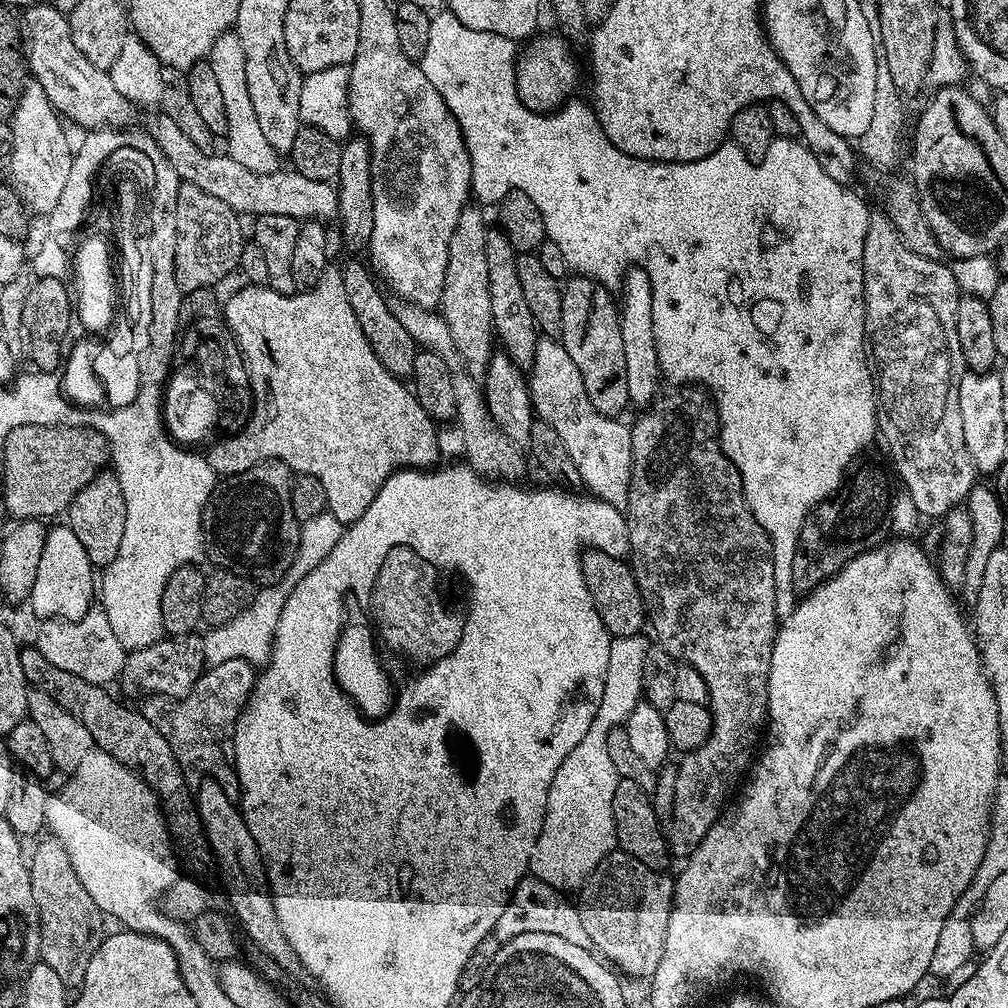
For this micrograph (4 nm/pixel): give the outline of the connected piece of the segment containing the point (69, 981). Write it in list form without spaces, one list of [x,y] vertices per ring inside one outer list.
[[[44,834],[35,841],[36,849],[31,849],[28,869],[30,870],[30,890],[34,890],[34,902],[38,910],[38,922],[40,923],[40,956],[43,963],[49,964],[62,978],[65,986],[79,986],[84,981],[88,959],[98,950],[98,946],[103,942],[106,929],[104,929],[105,913],[86,894],[86,886],[78,882],[78,874],[74,874],[74,866],[70,866],[70,858],[58,842],[58,838],[51,834]]]

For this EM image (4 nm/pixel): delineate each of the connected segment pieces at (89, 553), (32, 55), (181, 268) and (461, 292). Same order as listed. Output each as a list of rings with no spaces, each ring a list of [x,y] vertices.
[[[105,470],[95,476],[82,490],[78,490],[76,499],[66,510],[66,527],[74,530],[74,535],[78,537],[78,542],[82,542],[82,550],[86,550],[86,558],[97,569],[107,568],[110,562],[118,554],[118,546],[122,546],[122,534],[126,534],[126,498],[122,498],[122,486],[112,470]]]
[[[52,2],[29,3],[22,12],[22,40],[26,45],[26,64],[31,75],[46,90],[52,107],[65,121],[77,124],[87,130],[116,130],[128,126],[132,120],[134,105],[127,100],[112,81],[111,71],[103,72],[74,46],[70,38],[70,26],[65,13],[58,11]]]
[[[181,183],[176,203],[176,245],[174,270],[181,293],[212,288],[237,271],[240,251],[246,243],[246,232],[240,229],[241,217],[226,202],[213,198],[193,184]]]
[[[476,206],[465,208],[458,218],[454,238],[450,238],[450,254],[446,262],[446,282],[438,311],[450,326],[450,335],[458,354],[462,354],[464,365],[471,376],[480,378],[488,369],[494,351],[494,333],[490,314],[490,274],[486,274],[486,234],[484,216]]]

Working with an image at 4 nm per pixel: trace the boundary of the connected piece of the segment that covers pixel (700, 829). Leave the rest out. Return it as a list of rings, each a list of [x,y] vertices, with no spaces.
[[[680,386],[675,391],[676,393],[673,396],[668,396],[665,400],[663,398],[653,400],[647,408],[639,413],[640,417],[636,421],[631,421],[632,477],[630,478],[630,494],[628,495],[626,515],[628,517],[628,533],[630,534],[630,542],[628,543],[630,567],[634,578],[638,582],[638,590],[642,594],[646,620],[650,625],[650,632],[651,628],[653,632],[651,632],[651,635],[654,640],[654,635],[656,635],[655,643],[667,650],[673,660],[694,666],[694,670],[698,670],[698,674],[702,674],[702,682],[706,682],[708,687],[707,705],[712,714],[710,738],[706,738],[706,742],[702,742],[702,746],[698,746],[694,752],[687,753],[679,761],[677,786],[674,791],[673,816],[666,824],[669,853],[673,857],[687,858],[692,855],[692,851],[699,846],[702,838],[706,838],[706,834],[720,819],[730,797],[737,791],[741,781],[745,779],[746,773],[753,763],[754,753],[761,743],[762,733],[765,731],[768,719],[768,675],[770,674],[772,644],[776,641],[778,631],[778,617],[774,606],[772,543],[766,534],[766,530],[762,530],[762,526],[758,526],[754,514],[748,508],[742,490],[742,478],[738,474],[738,470],[730,462],[730,458],[726,458],[726,454],[722,450],[720,445],[720,416],[716,412],[716,404],[710,399],[709,393],[700,386]]]

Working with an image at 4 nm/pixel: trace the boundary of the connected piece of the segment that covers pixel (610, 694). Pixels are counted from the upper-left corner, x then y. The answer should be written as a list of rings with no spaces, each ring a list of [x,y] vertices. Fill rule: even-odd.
[[[644,634],[613,639],[598,714],[594,714],[586,738],[570,750],[566,762],[558,766],[550,784],[542,830],[532,851],[530,872],[556,889],[583,888],[591,872],[617,847],[612,803],[618,777],[614,762],[610,762],[610,754],[606,754],[606,738],[610,730],[624,725],[634,706],[641,703],[642,662],[646,662],[650,647],[647,639],[649,637]]]

